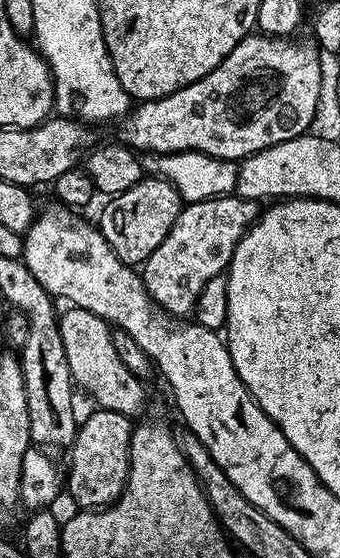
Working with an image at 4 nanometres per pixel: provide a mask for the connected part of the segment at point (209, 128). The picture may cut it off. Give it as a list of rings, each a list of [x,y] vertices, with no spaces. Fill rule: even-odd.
[[[252,33],[205,77],[185,85],[160,99],[145,99],[132,106],[122,120],[122,142],[136,153],[176,155],[182,151],[200,151],[215,159],[238,161],[269,145],[289,141],[312,130],[311,122],[319,111],[319,98],[323,95],[323,63],[321,52],[314,42],[298,43],[295,37],[276,37]]]

